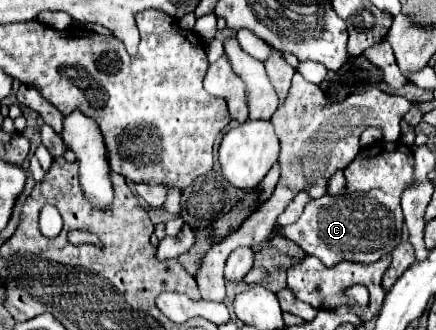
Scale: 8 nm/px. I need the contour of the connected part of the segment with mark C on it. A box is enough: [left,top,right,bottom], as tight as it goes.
[284,142,414,268]

